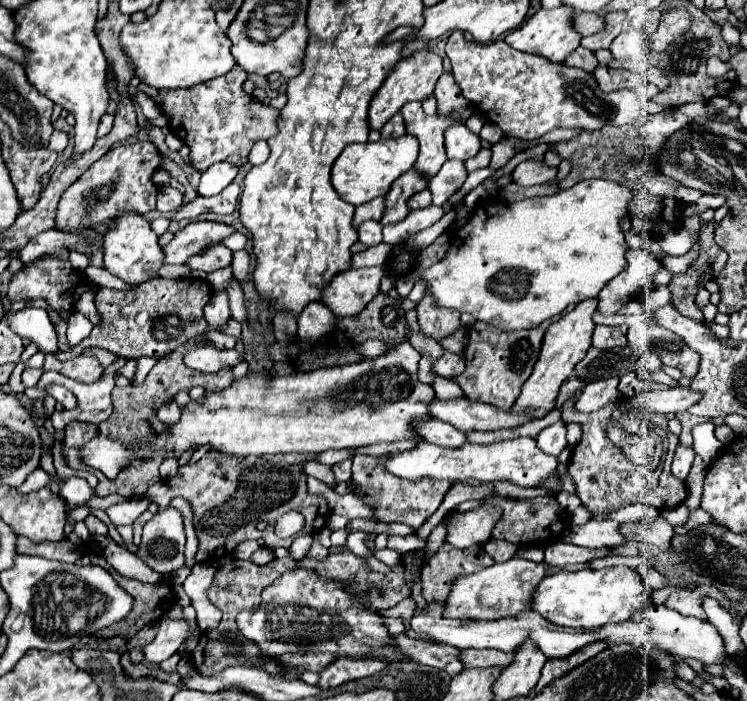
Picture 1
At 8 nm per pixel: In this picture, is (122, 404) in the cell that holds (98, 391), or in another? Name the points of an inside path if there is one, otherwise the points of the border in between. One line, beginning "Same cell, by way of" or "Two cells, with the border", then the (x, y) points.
Two cells, with the border (63, 431), (74, 421), (101, 424), (101, 422), (107, 420), (113, 413), (112, 391), (116, 387)

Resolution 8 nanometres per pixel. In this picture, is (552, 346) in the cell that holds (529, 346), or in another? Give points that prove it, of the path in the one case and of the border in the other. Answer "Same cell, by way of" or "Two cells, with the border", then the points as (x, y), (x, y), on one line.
Two cells, with the border (510, 411), (511, 406), (513, 406), (521, 393), (523, 384), (531, 376), (533, 368), (539, 359), (546, 331), (553, 322), (559, 321), (562, 317)

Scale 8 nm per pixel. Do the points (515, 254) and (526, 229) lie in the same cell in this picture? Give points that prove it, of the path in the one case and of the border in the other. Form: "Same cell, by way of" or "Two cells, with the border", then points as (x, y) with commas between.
Same cell, by way of (513, 242)

